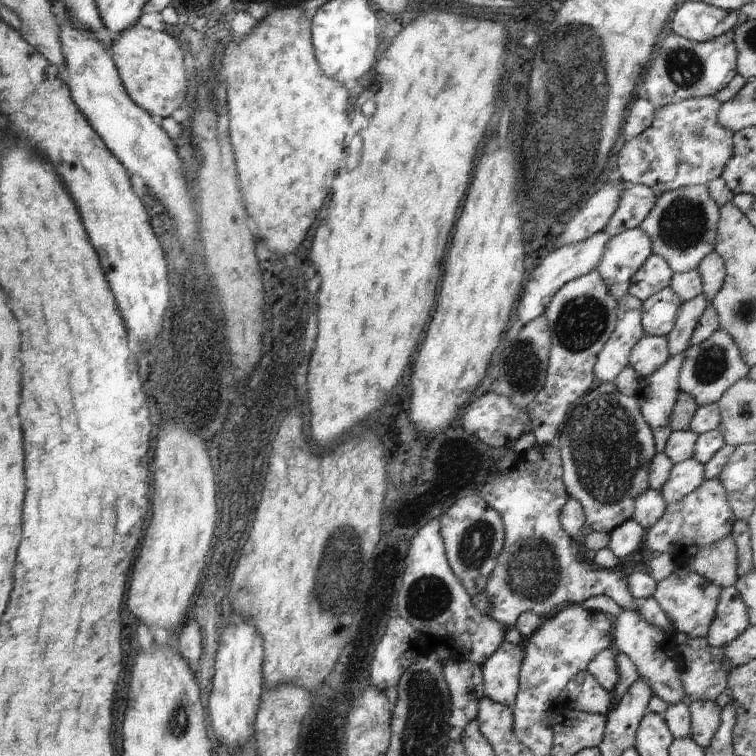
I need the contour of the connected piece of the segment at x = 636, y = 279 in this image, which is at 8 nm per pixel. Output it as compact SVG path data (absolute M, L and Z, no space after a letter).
M652 254L632 276L628 292L641 301L648 300L653 294L670 286L672 275L672 269L666 260Z

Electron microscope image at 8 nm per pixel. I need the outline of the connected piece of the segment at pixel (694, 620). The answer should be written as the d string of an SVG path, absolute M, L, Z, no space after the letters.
M690 570L684 576L674 572L664 580L657 581L653 598L658 602L676 632L687 634L688 637L707 637L719 606L721 593L722 589L719 586L706 580L705 576Z

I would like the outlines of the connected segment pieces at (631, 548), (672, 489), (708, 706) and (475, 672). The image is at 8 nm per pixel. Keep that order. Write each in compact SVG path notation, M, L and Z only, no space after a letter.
M630 519L620 524L610 533L608 548L619 558L634 554L644 543L646 531L634 520Z
M690 458L673 465L669 478L661 490L666 502L678 502L680 498L694 492L704 482L704 465Z
M692 701L688 704L691 717L691 740L703 750L708 749L721 724L721 711L716 701Z
M449 660L443 666L443 676L453 708L466 713L468 721L477 718L479 701L483 698L483 669L469 662Z

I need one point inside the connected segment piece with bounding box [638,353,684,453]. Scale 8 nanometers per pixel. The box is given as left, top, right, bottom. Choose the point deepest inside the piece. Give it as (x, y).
(658, 392)

